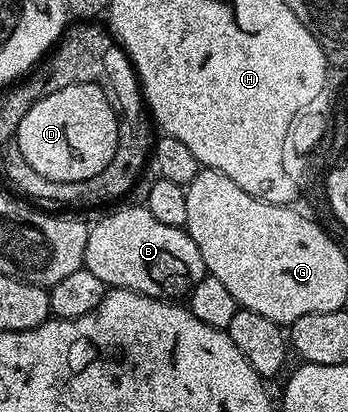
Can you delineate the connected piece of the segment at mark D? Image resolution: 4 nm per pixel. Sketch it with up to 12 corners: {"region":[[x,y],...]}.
{"region":[[97,85],[49,93],[17,129],[50,181],[85,181],[117,149]]}

